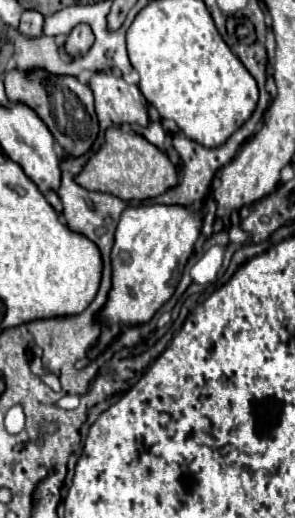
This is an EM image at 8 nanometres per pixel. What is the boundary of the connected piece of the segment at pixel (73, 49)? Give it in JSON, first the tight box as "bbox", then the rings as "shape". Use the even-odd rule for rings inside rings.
{"bbox":[64,25,94,57],"shape":[[[76,25],[64,41],[64,51],[70,57],[80,57],[92,47],[92,43],[94,43],[94,35],[92,35],[90,27],[88,25]]]}

